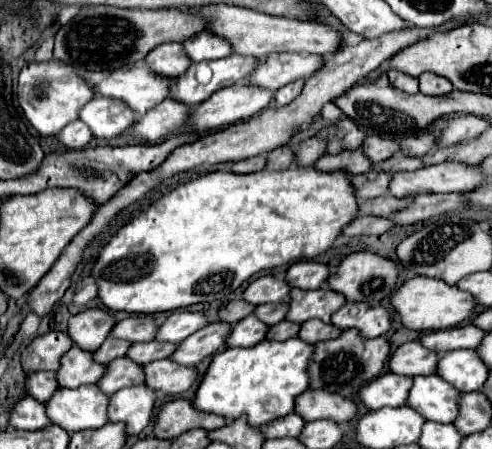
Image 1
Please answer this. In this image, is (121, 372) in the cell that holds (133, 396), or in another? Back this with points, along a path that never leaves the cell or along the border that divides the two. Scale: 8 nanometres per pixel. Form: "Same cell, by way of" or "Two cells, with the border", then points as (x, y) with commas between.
Two cells, with the border (110, 398), (111, 395), (114, 395), (115, 393), (117, 393), (117, 391), (120, 391), (125, 387), (132, 387), (135, 385), (144, 384)

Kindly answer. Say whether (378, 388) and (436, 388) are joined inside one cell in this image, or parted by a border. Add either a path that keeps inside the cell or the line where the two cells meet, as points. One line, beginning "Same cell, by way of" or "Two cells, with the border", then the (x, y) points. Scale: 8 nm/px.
Two cells, with the border (406, 404), (407, 395), (410, 393), (411, 390), (412, 378)

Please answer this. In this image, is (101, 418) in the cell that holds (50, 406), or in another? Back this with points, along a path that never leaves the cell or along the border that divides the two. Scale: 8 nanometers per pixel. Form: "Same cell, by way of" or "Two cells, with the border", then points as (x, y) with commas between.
Same cell, by way of (79, 421)

